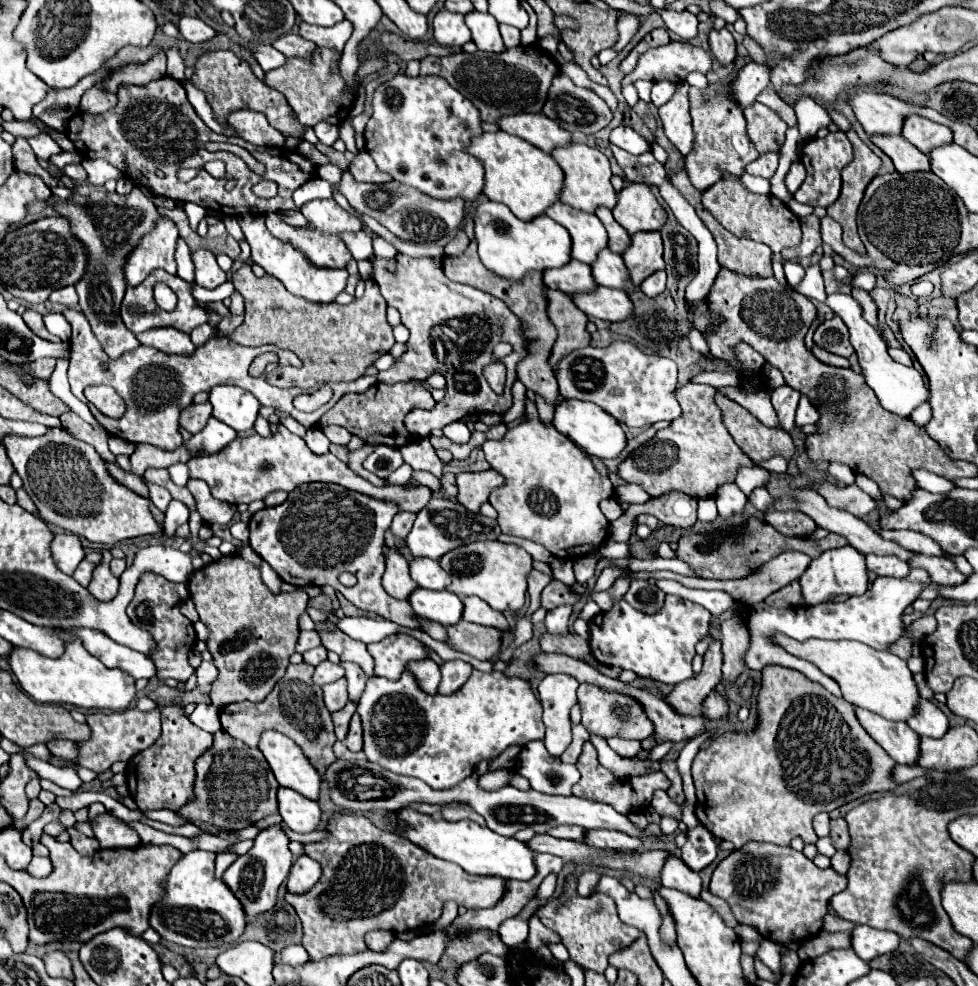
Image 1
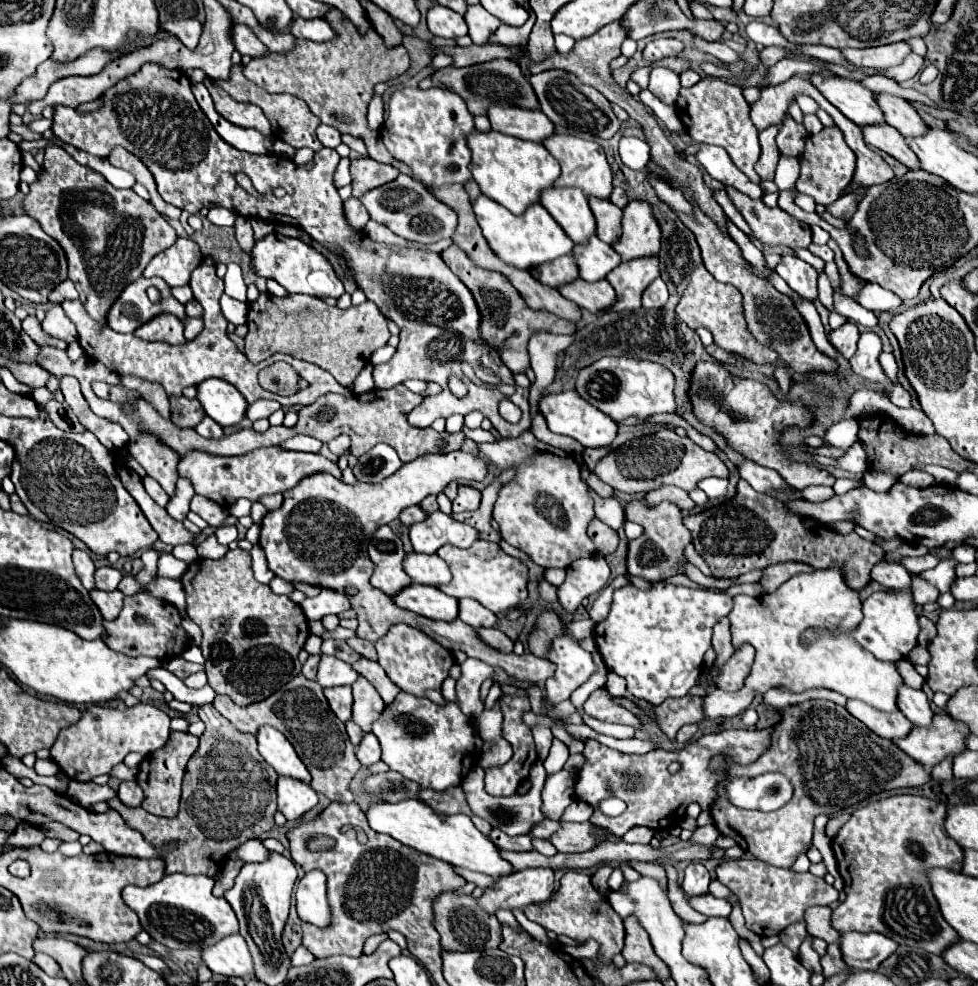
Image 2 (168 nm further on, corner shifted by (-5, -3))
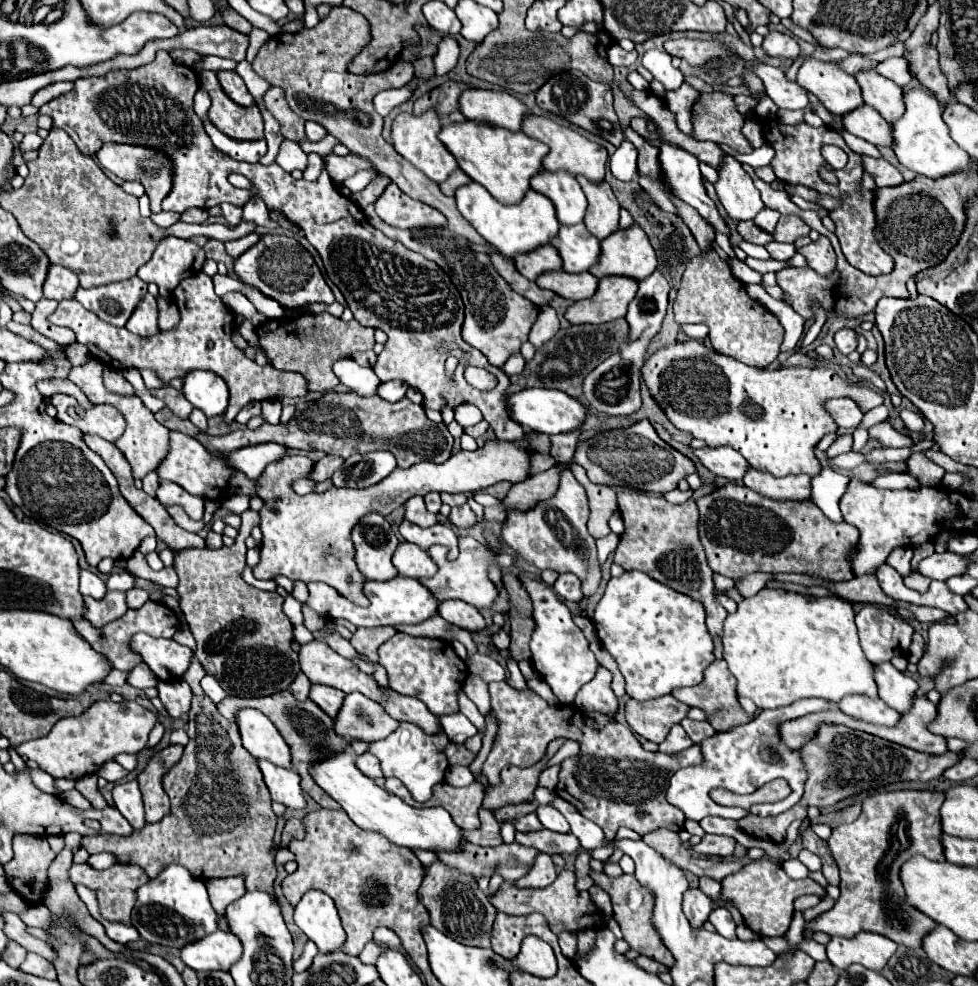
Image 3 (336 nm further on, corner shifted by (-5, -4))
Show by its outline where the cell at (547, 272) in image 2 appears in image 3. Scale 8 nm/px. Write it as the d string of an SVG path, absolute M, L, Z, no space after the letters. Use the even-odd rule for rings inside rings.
M551 244L539 246L539 248L535 248L533 252L527 252L527 254L515 256L513 260L515 260L517 270L519 270L525 278L529 278L529 280L535 280L541 272L561 270L559 252L557 252Z

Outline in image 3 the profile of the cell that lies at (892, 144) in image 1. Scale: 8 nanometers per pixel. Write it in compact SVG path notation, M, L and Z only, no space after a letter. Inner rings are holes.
M863 104L841 116L843 128L875 146L889 146L889 122L871 106Z

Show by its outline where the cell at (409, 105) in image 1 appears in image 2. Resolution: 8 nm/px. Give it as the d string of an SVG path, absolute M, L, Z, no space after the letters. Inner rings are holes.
M401 87L395 89L389 99L389 115L379 129L379 135L387 151L411 169L413 179L439 189L457 183L465 185L473 179L469 171L471 149L467 145L467 137L473 131L473 115L457 93L445 87Z

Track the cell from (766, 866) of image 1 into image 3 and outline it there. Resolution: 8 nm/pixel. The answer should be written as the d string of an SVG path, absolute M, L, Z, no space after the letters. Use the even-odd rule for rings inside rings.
M769 858L749 862L741 868L741 872L731 874L721 882L721 902L731 902L741 912L745 924L761 936L783 936L789 930L793 918L793 900L803 894L817 894L819 898L823 898L825 890L811 878L789 878L783 872L781 864Z

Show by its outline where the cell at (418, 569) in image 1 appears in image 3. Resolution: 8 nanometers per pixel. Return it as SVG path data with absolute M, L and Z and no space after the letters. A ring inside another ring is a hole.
M399 542L393 554L393 566L401 576L409 578L429 578L437 572L437 564L433 564L429 554L409 542Z

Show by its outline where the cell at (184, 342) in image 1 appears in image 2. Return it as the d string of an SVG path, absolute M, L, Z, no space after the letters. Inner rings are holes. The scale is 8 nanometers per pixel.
M159 315L157 319L151 319L145 323L145 327L139 327L135 335L145 341L165 341L169 345L187 343L183 335L183 323L179 319L173 319L173 315Z

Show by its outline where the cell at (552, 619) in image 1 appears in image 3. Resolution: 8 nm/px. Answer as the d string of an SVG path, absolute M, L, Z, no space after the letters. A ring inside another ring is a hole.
M559 574L557 582L553 584L553 590L563 598L563 600L571 600L571 602L579 602L581 596L581 582L577 580L577 576L573 574Z

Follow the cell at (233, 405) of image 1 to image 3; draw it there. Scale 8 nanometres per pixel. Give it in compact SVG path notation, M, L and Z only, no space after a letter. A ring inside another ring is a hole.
M191 370L183 378L183 394L193 404L205 412L205 416L221 416L229 402L227 384L221 376L207 370Z

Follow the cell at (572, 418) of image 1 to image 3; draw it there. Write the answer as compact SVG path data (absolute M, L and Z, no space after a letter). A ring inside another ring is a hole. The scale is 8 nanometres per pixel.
M525 388L525 390L509 396L507 398L507 412L517 424L523 426L523 430L529 428L529 430L549 434L549 436L579 428L583 424L583 420L587 418L587 410L581 402L573 400L565 392L547 390L547 388ZM511 402L513 402L513 414L511 414Z

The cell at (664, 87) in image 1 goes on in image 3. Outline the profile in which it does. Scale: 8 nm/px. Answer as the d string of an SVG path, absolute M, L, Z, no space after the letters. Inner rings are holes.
M649 50L649 52L643 54L641 62L653 74L653 78L657 78L659 82L663 82L665 90L673 90L673 88L677 88L677 86L683 84L681 70L673 68L671 56L665 50Z

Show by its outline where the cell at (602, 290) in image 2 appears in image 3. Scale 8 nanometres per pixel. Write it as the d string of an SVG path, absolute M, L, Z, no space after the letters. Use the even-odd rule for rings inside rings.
M543 272L535 280L541 288L555 292L557 296L569 298L569 300L583 300L587 296L593 296L597 290L597 278L589 272L569 274L569 272Z

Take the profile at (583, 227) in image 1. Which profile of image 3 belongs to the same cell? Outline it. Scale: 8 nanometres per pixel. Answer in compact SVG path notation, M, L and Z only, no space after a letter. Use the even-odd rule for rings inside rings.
M539 170L531 178L529 184L533 190L545 194L553 202L561 224L583 222L587 200L585 200L585 194L583 194L579 182L575 180L575 176L571 172L557 170L557 172L549 174L545 170Z

